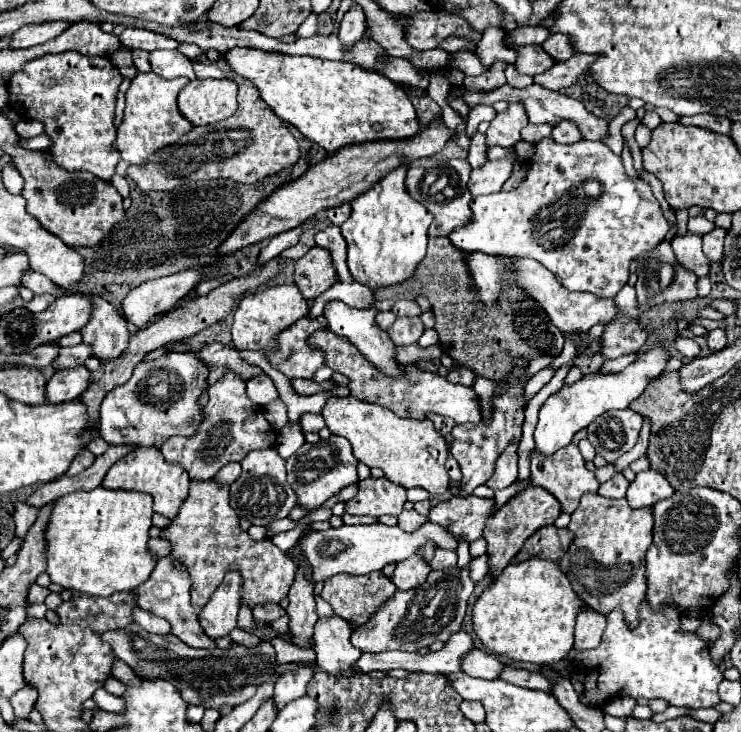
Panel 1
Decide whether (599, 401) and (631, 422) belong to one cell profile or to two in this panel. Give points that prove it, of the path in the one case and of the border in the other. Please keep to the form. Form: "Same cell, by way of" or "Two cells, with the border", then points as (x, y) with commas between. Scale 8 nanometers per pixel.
Two cells, with the border (588, 429), (588, 426), (598, 416), (604, 414), (604, 412), (608, 412), (608, 410), (625, 410), (630, 407)

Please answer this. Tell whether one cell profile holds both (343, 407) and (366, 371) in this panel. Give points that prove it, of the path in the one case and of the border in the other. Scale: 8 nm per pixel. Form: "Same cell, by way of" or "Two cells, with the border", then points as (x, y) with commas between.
Two cells, with the border (349, 395), (362, 400), (362, 402), (377, 404), (382, 408), (387, 408), (400, 418), (427, 419)

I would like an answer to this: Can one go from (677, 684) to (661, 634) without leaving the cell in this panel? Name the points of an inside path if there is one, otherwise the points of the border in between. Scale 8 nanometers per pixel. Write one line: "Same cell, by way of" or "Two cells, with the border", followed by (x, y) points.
Same cell, by way of (664, 661)

